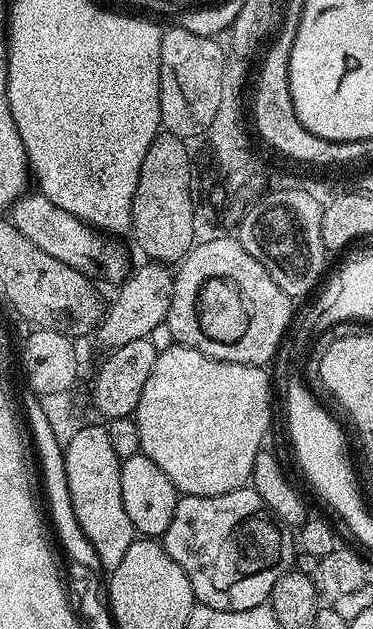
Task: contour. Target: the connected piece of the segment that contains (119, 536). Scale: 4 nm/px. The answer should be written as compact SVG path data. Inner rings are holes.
M78 425L71 440L64 446L68 491L79 528L91 542L98 557L100 569L112 572L131 548L135 531L123 508L123 488L119 484L121 457L111 446L111 436L104 425Z

